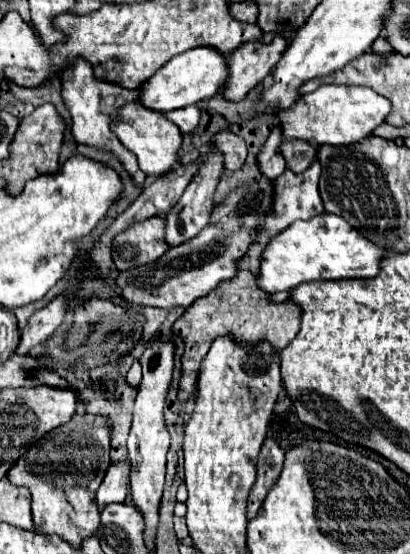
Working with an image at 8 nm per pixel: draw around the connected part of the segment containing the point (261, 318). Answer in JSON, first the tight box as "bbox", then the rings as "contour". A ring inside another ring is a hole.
{"bbox":[174,272,300,400],"contour":[[[238,272],[234,280],[226,280],[218,284],[212,292],[198,298],[176,322],[174,330],[186,340],[186,352],[182,358],[182,380],[180,380],[180,400],[188,400],[190,394],[196,392],[196,374],[202,358],[208,352],[210,342],[216,336],[230,334],[242,342],[270,342],[274,348],[284,348],[294,340],[300,330],[300,308],[298,304],[282,302],[276,304],[270,300],[270,294],[260,290],[258,274]]]}

